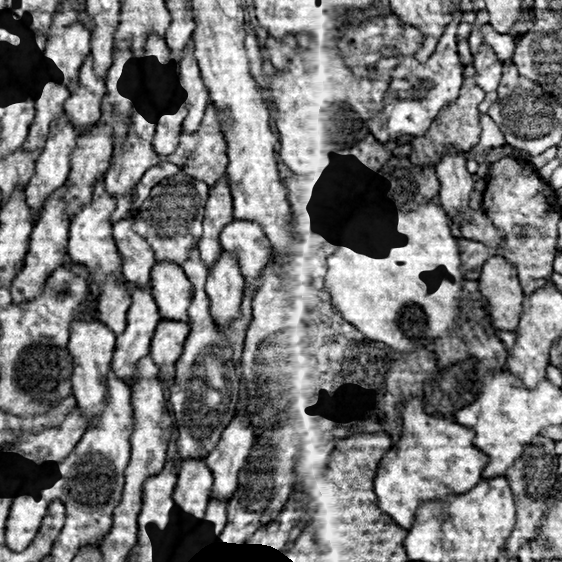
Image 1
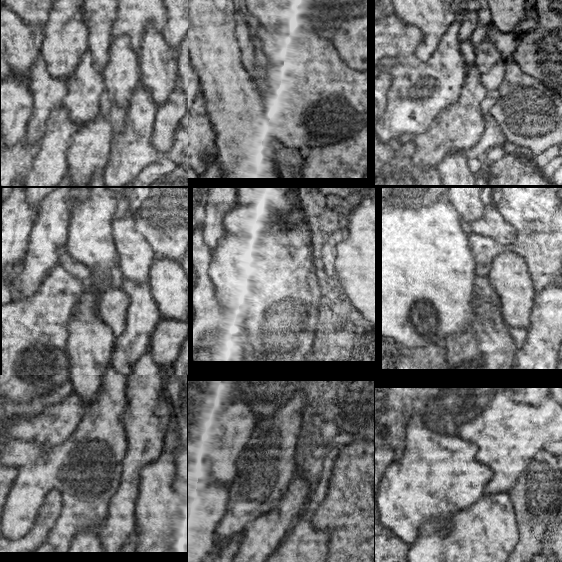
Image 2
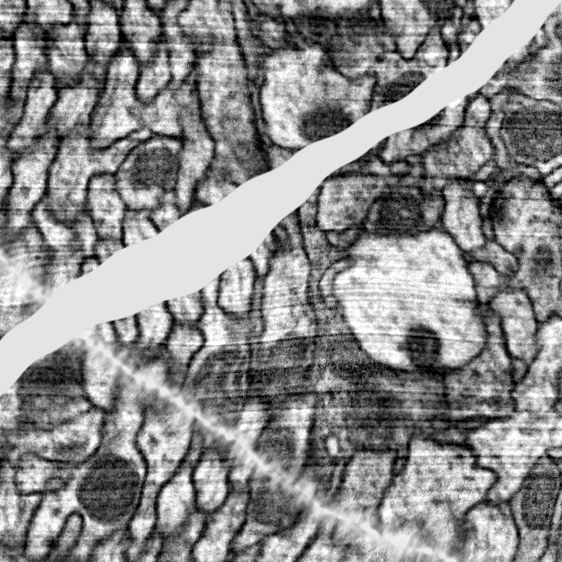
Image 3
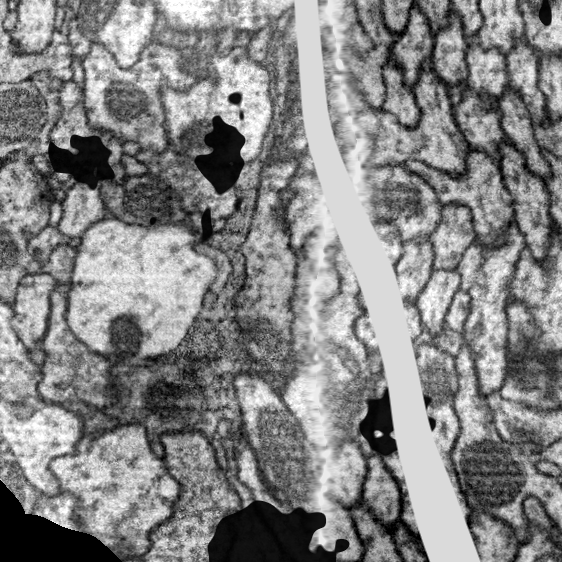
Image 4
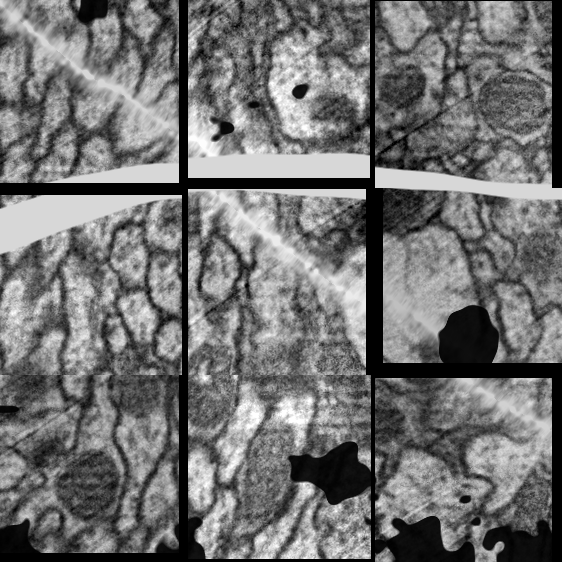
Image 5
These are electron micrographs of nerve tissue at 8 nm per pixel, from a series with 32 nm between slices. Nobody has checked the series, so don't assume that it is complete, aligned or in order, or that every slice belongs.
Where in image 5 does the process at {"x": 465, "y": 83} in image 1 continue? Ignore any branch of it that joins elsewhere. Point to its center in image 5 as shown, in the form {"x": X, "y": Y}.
{"x": 450, "y": 134}

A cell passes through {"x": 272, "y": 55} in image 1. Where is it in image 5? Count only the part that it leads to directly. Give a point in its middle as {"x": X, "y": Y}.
{"x": 284, "y": 23}

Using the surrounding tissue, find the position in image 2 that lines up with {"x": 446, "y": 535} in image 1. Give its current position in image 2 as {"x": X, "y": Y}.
{"x": 449, "y": 549}

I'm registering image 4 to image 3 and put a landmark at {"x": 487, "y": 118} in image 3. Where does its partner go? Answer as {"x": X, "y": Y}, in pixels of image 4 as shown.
{"x": 62, "y": 102}

